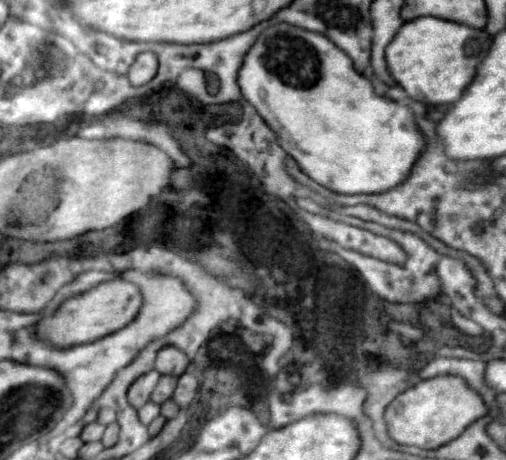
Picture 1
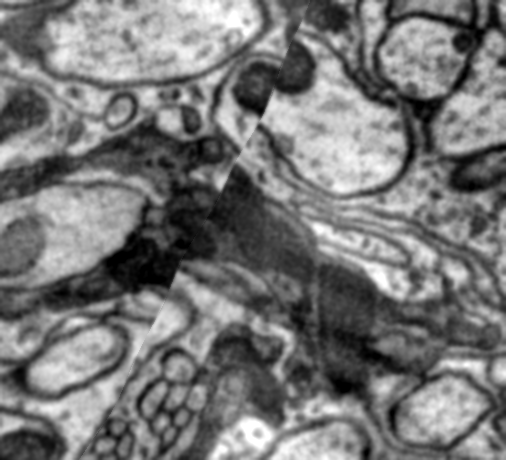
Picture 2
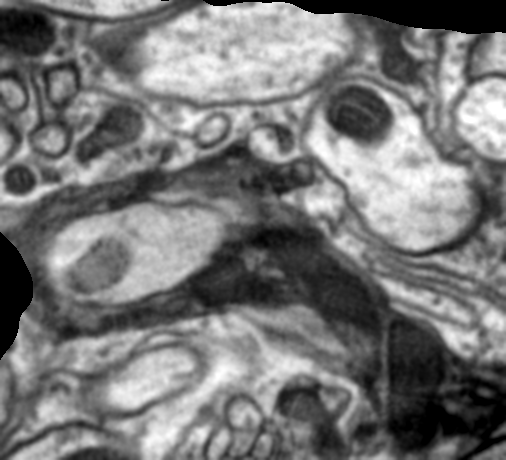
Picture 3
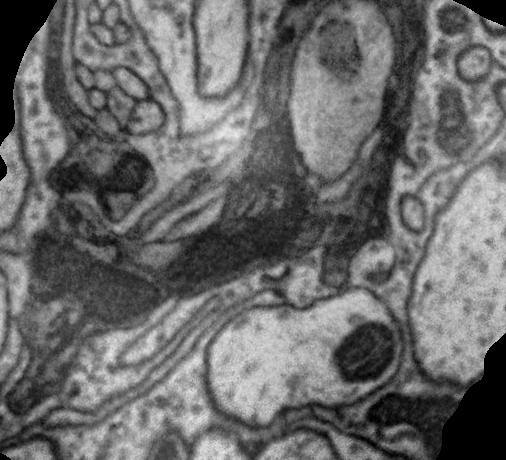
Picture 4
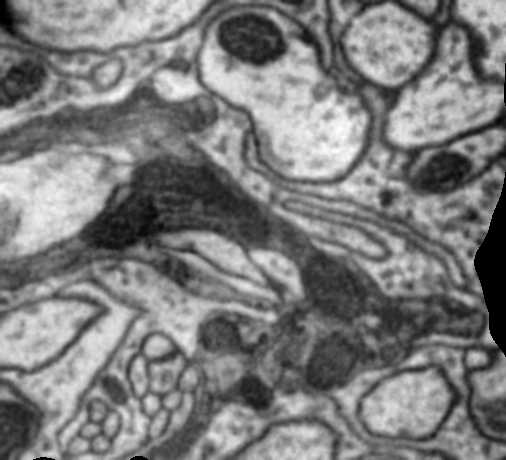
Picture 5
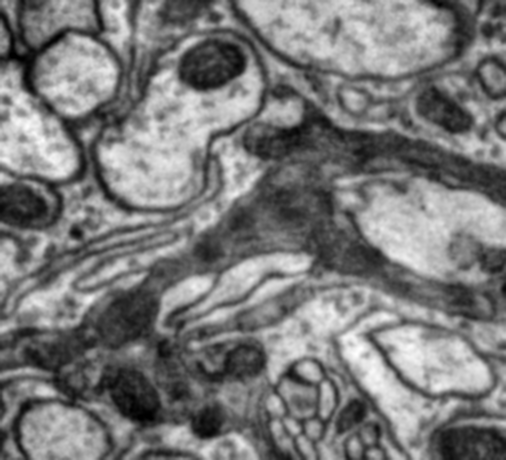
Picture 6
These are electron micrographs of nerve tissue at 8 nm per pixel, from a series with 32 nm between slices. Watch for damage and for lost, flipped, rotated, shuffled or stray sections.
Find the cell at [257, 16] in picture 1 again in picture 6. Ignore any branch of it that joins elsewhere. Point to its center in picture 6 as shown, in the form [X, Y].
[323, 11]

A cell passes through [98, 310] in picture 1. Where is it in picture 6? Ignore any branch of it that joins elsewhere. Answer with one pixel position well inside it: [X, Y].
[432, 360]

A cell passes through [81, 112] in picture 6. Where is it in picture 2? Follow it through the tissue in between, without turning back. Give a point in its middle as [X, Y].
[424, 59]

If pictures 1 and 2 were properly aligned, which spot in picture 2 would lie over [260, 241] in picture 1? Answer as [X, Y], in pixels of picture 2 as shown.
[263, 248]

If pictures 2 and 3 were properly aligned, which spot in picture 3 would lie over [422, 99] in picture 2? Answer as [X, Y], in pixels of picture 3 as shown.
[500, 159]

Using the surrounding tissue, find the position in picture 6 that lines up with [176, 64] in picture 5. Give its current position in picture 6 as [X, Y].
[282, 91]

